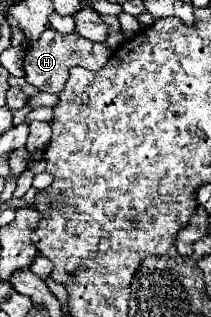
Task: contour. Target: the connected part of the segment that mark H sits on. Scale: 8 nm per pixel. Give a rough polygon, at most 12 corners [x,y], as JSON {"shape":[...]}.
{"shape":[[46,29],[26,49],[24,79],[58,95],[72,67],[100,71],[112,49]]}

